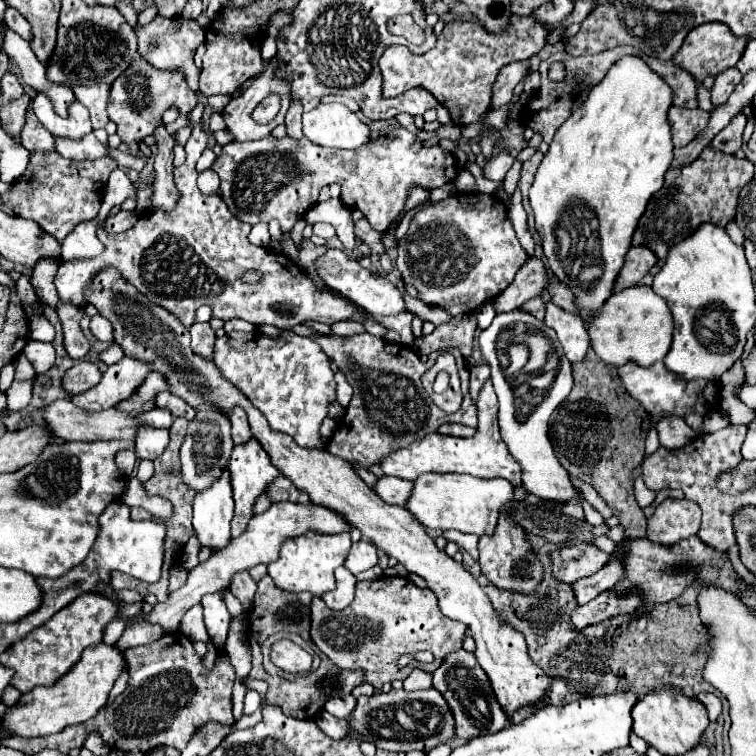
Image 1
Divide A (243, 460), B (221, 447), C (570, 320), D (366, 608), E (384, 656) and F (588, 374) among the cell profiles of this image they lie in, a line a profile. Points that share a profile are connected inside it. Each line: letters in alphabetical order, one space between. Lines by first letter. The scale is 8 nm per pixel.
A
B
C
D E
F

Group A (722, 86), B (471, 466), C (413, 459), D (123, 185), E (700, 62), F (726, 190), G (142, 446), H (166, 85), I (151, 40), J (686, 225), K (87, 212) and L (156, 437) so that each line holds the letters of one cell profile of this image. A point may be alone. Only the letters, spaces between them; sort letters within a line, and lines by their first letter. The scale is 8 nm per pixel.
A
B C
D
E
F J
G L
H
I
K

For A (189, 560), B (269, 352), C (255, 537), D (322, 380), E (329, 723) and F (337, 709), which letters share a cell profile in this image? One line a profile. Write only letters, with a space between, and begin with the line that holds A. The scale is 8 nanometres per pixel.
A
B D
C
E
F

